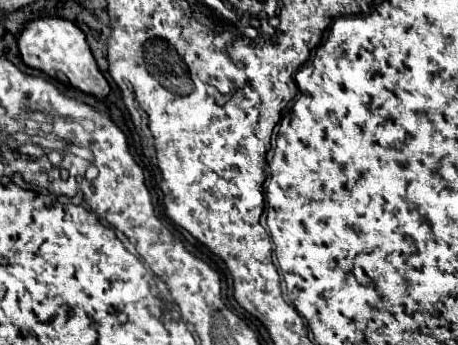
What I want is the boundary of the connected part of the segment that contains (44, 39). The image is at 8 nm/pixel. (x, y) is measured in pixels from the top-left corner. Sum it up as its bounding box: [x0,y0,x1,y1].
[18,17,110,99]

